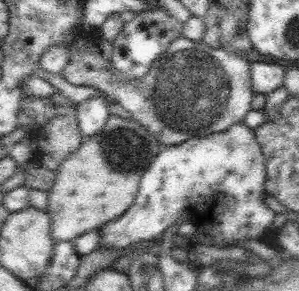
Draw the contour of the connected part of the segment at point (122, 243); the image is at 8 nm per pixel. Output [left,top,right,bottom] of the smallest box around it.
[100,121,276,250]

